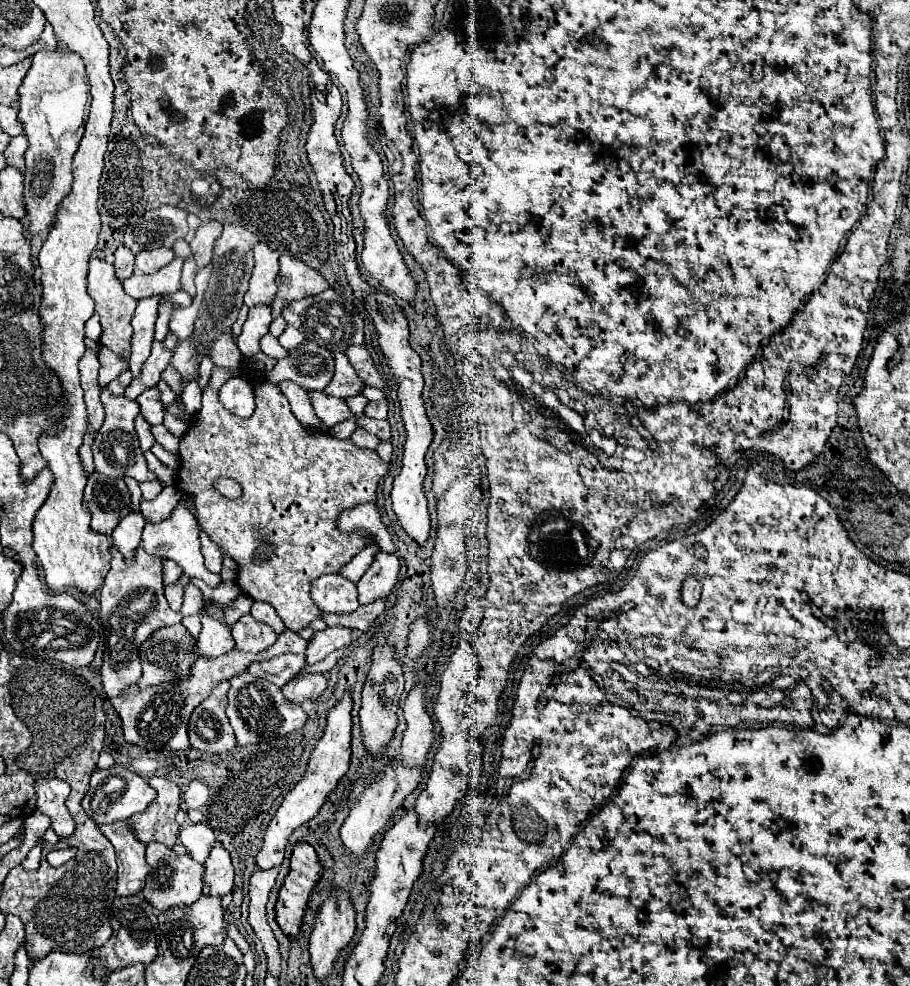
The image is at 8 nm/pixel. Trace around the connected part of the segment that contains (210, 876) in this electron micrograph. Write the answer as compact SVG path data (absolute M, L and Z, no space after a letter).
M212 847L210 857L204 863L204 881L210 885L208 893L214 897L224 897L232 891L234 867L230 855L224 847Z

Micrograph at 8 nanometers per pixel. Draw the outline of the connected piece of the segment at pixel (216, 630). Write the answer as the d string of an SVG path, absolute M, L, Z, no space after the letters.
M202 615L202 631L198 635L198 651L202 657L216 659L224 653L232 651L232 633L220 621L212 619L210 615Z

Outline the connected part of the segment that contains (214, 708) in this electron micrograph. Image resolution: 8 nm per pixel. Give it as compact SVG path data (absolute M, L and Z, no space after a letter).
M222 681L210 693L210 697L194 709L188 723L188 737L194 749L206 753L224 753L236 747L236 737L226 717L228 687L230 683Z

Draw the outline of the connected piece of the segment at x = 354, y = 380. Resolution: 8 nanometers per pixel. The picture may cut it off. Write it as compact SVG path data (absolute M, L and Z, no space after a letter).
M340 351L334 353L336 359L336 371L332 381L326 385L324 393L332 395L332 397L340 397L340 399L350 399L356 397L364 391L364 383L360 383L360 377L356 375L356 369L350 367L348 357Z

